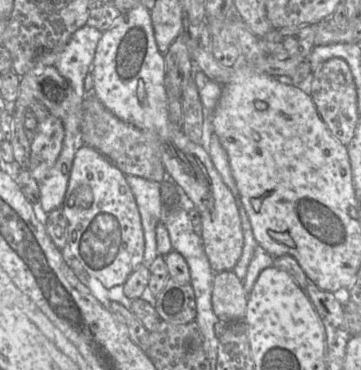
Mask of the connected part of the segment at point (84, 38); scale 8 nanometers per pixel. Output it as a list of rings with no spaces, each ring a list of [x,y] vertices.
[[[93,24],[79,28],[67,43],[54,66],[70,83],[76,95],[84,100],[84,80],[94,60],[97,44],[103,32]]]

